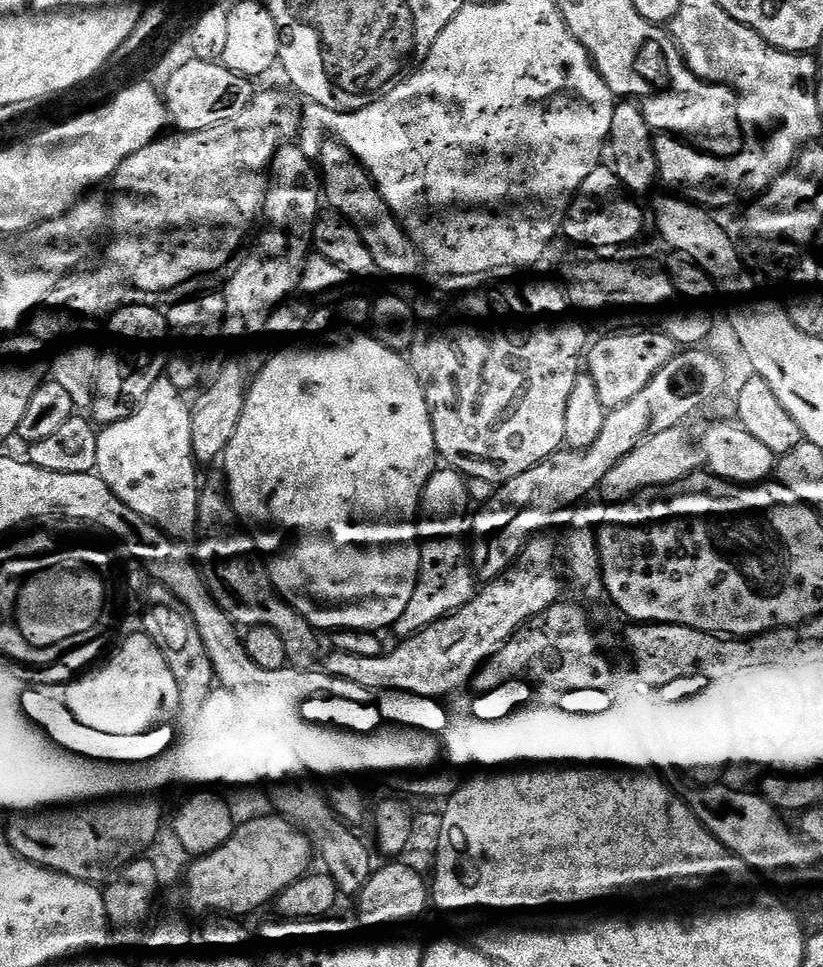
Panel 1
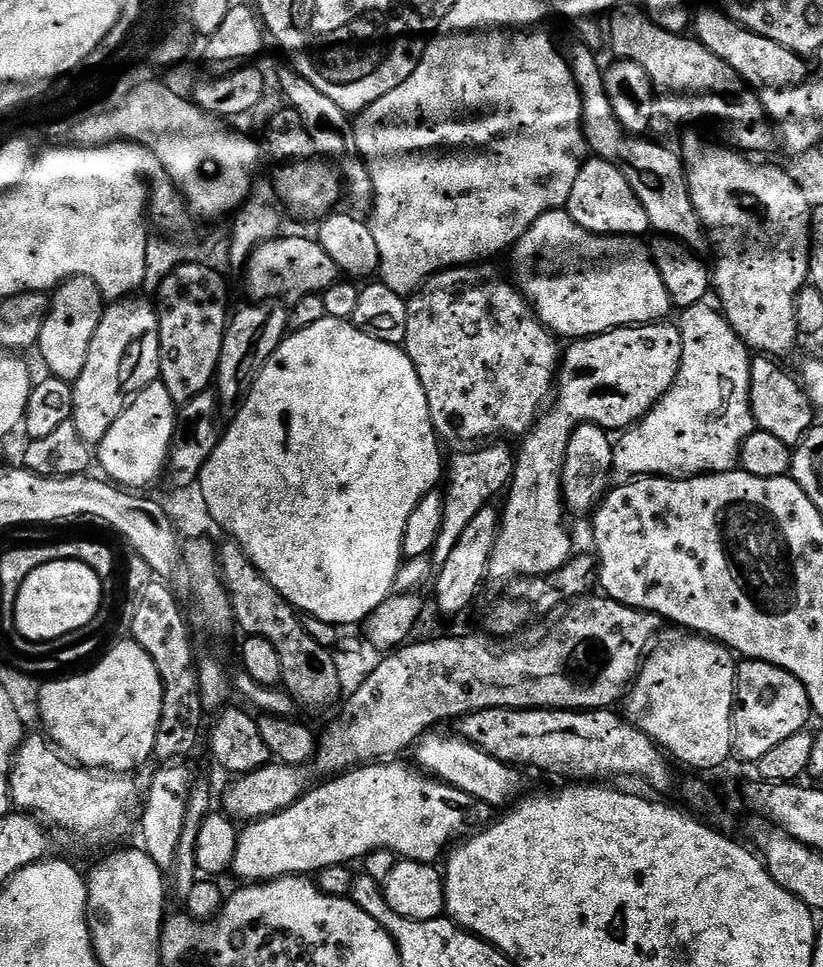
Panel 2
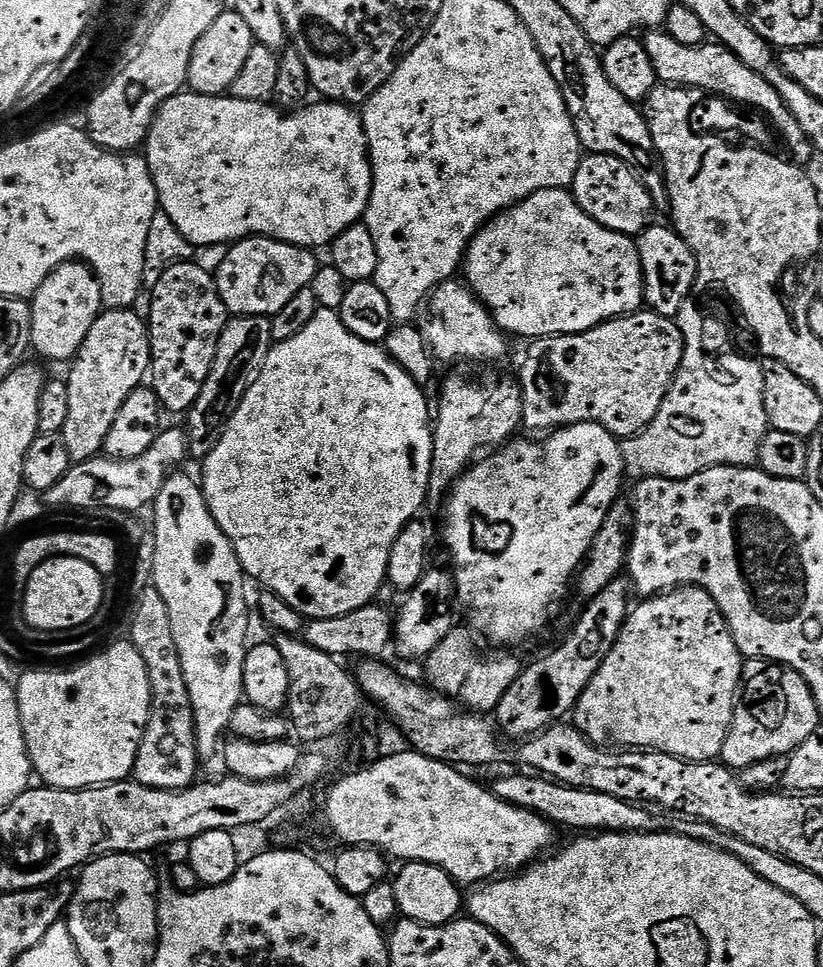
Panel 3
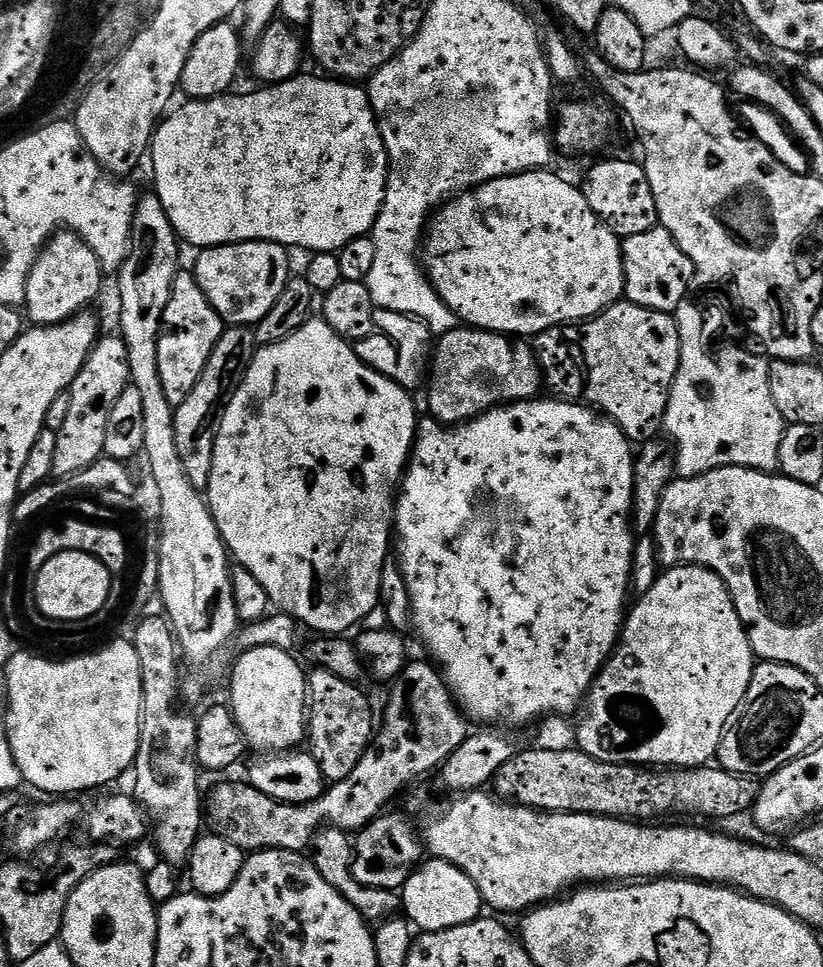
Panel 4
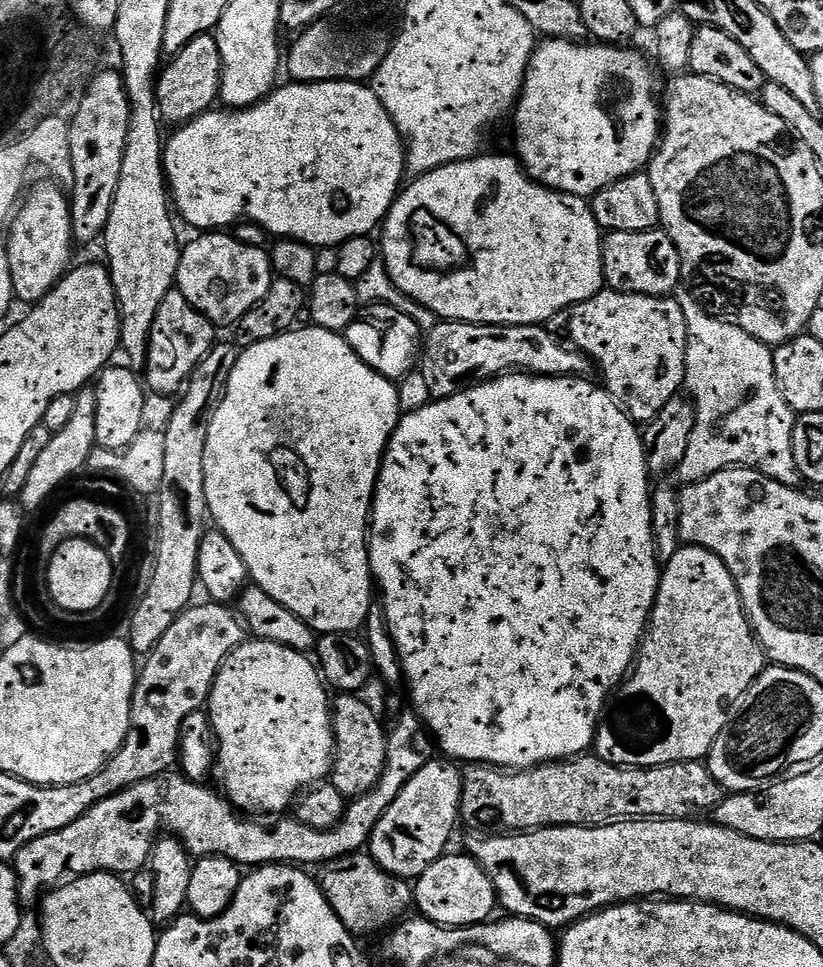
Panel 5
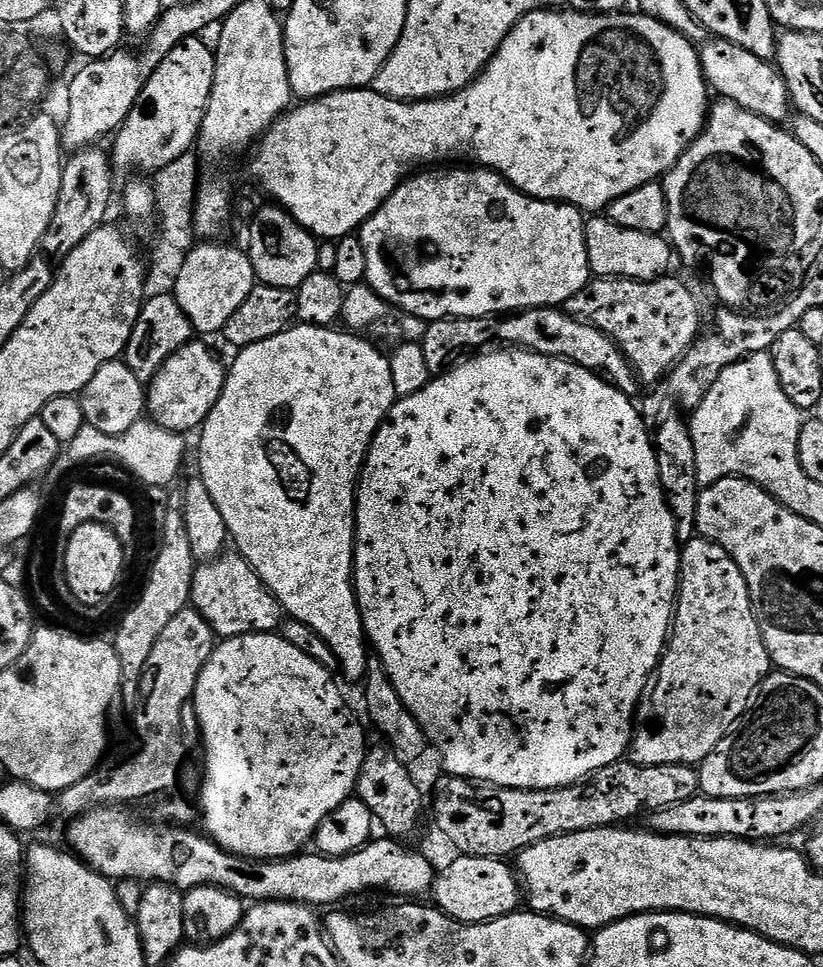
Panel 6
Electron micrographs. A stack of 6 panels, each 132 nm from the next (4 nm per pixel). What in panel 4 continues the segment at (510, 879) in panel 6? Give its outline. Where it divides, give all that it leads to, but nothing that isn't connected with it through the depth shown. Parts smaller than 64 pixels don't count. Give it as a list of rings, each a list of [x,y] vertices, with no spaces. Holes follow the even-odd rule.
[[[425,859],[402,889],[403,915],[421,933],[462,926],[477,919],[481,915],[480,908],[482,909],[482,901],[478,886],[474,886],[474,882],[462,869],[445,860]]]

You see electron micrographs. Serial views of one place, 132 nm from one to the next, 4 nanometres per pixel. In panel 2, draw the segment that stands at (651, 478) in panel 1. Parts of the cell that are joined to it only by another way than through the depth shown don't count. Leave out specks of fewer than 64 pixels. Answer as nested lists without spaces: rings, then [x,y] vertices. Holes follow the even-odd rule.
[[[701,302],[683,309],[679,313],[678,327],[682,334],[682,362],[680,363],[680,372],[676,375],[676,381],[672,383],[672,389],[662,397],[659,402],[646,414],[643,420],[639,420],[637,424],[631,428],[619,433],[620,441],[615,441],[612,449],[612,476],[617,481],[627,482],[637,478],[646,476],[666,476],[669,478],[687,478],[689,476],[707,476],[714,472],[731,472],[740,463],[740,451],[746,442],[746,438],[750,438],[750,434],[757,431],[756,419],[752,413],[750,406],[750,349],[743,344],[738,338],[738,334],[725,318],[723,311],[714,309],[708,305],[708,302]]]

